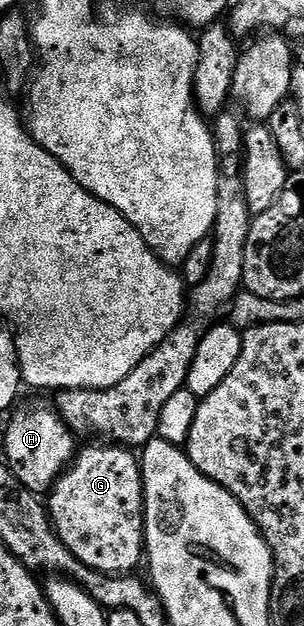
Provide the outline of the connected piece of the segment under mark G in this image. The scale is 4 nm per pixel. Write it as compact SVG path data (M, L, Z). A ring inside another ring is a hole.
M114 443L88 445L88 449L78 450L75 460L51 489L51 524L85 567L112 575L134 574L145 557L140 458L136 454L134 457L130 448Z

